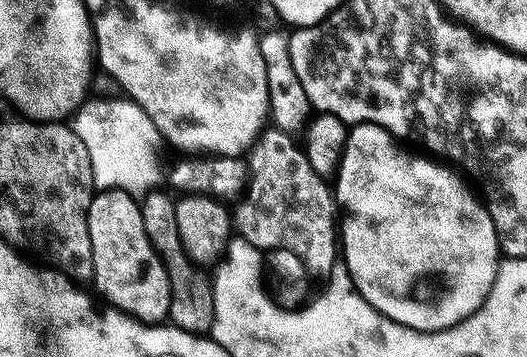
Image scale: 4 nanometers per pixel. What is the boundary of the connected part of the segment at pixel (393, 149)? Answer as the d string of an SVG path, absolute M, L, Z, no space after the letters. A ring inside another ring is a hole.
M361 122L358 126L349 127L346 146L342 150L342 160L336 171L338 183L333 183L332 186L341 213L342 210L346 213L340 218L340 258L346 264L346 270L350 273L350 279L354 281L354 289L357 290L358 295L368 300L368 304L372 304L376 312L388 316L389 319L398 318L398 322L410 322L410 326L418 326L418 330L438 330L438 326L450 326L450 322L458 322L458 318L471 316L472 312L476 312L486 303L486 297L492 292L500 265L498 233L492 224L483 199L475 191L475 195L470 191L469 184L471 183L457 169L441 161L431 160L429 157L417 158L416 155L409 154L398 146L401 145L383 126Z

